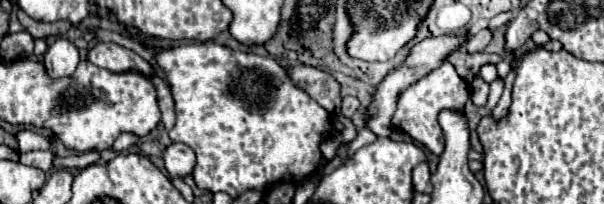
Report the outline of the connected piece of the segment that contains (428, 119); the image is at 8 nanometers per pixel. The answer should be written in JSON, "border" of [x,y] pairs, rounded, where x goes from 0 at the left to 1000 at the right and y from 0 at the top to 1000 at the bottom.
{"border":[[[735,309],[728,338],[719,338],[715,358],[699,377],[692,407],[679,417],[662,466],[659,534],[652,554],[649,603],[652,603],[656,632],[666,632],[669,652],[675,652],[685,691],[709,721],[719,760],[732,760],[732,740],[735,740],[735,662],[732,662],[732,632],[725,613],[725,554],[732,534],[738,534],[738,525],[755,534],[755,554],[768,554],[775,475],[778,475],[775,407],[755,358],[748,309]]]}

